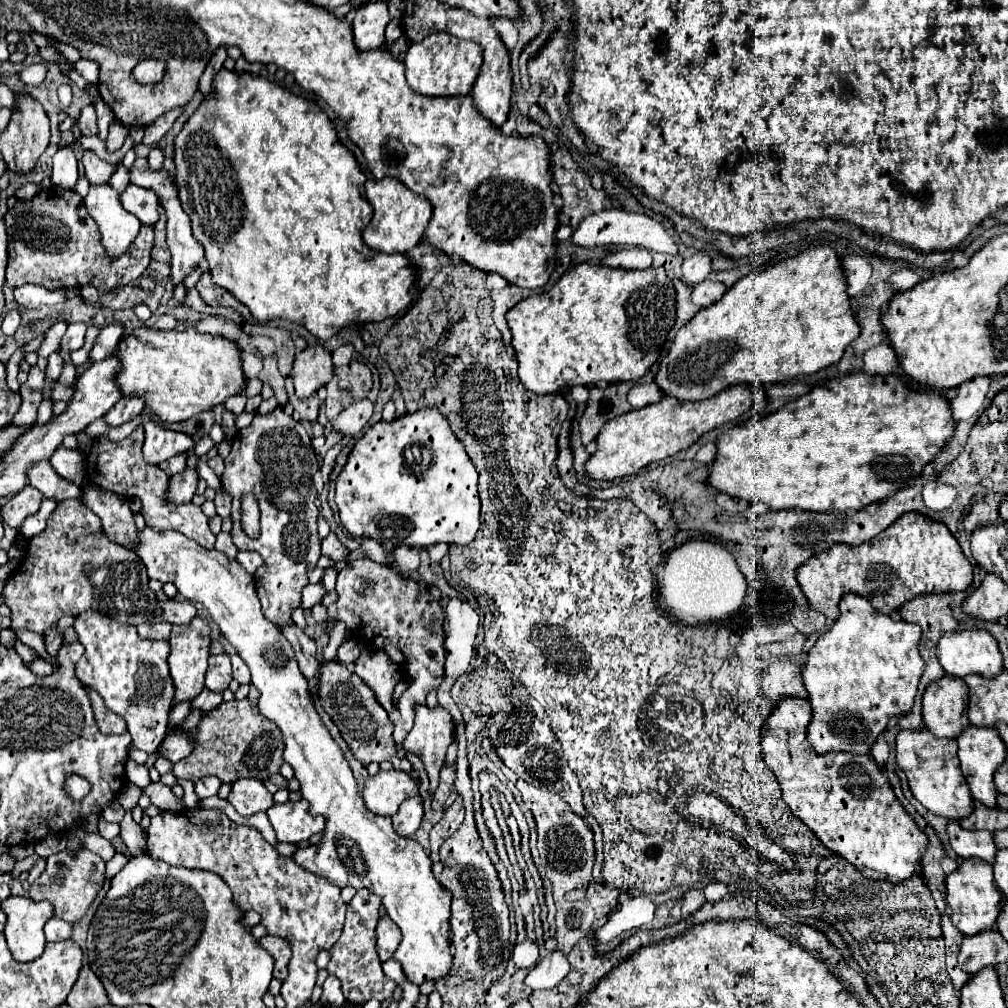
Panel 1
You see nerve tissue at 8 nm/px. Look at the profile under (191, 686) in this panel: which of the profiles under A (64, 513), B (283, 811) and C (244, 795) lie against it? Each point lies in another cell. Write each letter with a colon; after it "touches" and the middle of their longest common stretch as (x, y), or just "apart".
A: touches (185, 625)
B: apart
C: apart

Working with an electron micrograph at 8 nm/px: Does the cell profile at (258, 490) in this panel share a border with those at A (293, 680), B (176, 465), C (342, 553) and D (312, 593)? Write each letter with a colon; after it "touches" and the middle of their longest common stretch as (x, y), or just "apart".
A: touches (261, 605)
B: apart
C: touches (320, 548)
D: touches (301, 594)

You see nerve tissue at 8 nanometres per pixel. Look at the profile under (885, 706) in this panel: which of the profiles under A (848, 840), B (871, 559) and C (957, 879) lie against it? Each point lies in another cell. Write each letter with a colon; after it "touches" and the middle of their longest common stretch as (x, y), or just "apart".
A: touches (830, 751)
B: touches (864, 598)
C: apart

